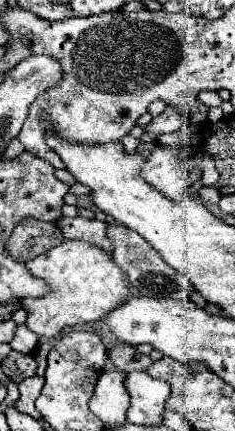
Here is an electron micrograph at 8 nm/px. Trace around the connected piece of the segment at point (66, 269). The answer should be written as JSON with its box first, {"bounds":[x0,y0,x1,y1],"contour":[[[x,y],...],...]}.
{"bounds":[19,241,129,337],"contour":[[[63,241],[59,247],[53,247],[47,253],[35,257],[33,261],[27,261],[27,269],[31,275],[45,281],[49,287],[49,293],[43,297],[19,299],[21,309],[27,311],[27,323],[25,325],[43,337],[57,337],[65,327],[97,321],[97,319],[109,315],[113,309],[117,309],[119,303],[123,303],[125,297],[129,295],[125,271],[111,257],[107,257],[105,251],[99,251],[99,247],[83,243],[83,241]]]}

